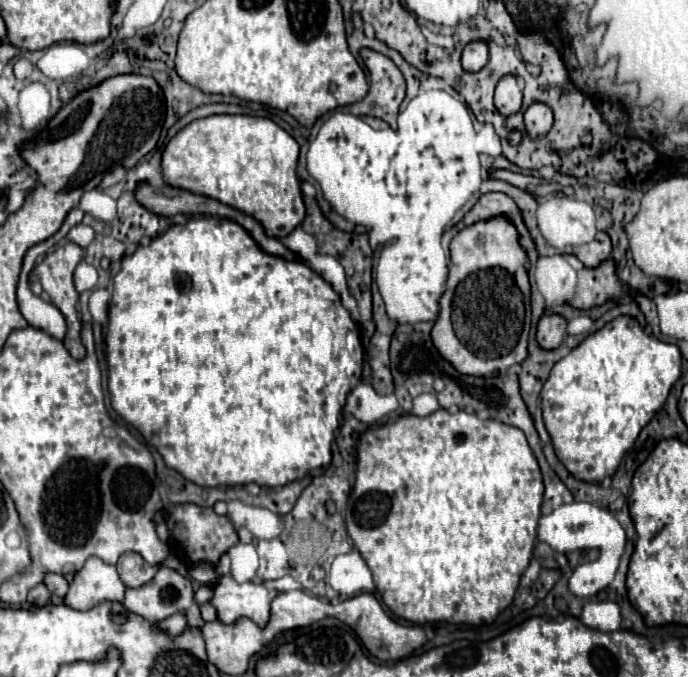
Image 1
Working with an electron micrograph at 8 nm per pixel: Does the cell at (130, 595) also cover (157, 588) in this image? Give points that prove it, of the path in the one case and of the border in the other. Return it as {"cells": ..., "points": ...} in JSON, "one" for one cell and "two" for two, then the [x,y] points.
{"cells":"one","points":[[143,595]]}

